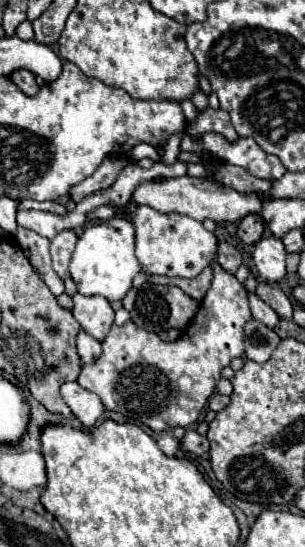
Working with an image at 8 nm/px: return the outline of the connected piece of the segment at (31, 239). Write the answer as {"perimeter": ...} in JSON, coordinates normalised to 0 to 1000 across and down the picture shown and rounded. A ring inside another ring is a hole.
{"perimeter":[[[59,413],[52,442],[85,461],[92,475],[105,479],[111,494],[125,497],[125,505],[151,516],[151,523],[164,527],[164,534],[177,541],[210,537],[210,519],[203,519],[203,512],[190,508],[190,501],[164,486],[164,461],[157,461],[164,439],[144,435],[144,431],[125,431],[118,424],[105,424],[92,417],[66,417]]]}

